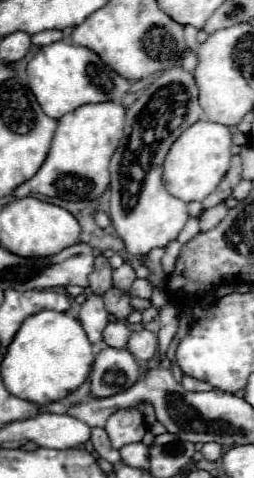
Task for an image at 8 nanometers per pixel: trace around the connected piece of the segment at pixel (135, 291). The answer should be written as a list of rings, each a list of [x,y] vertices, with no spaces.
[[[135,280],[133,286],[131,286],[131,294],[137,296],[137,298],[151,298],[153,294],[153,286],[147,282],[147,280]]]

